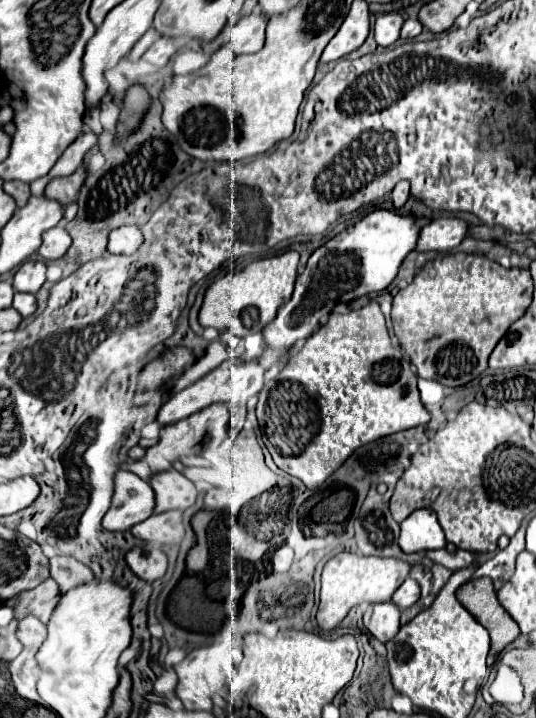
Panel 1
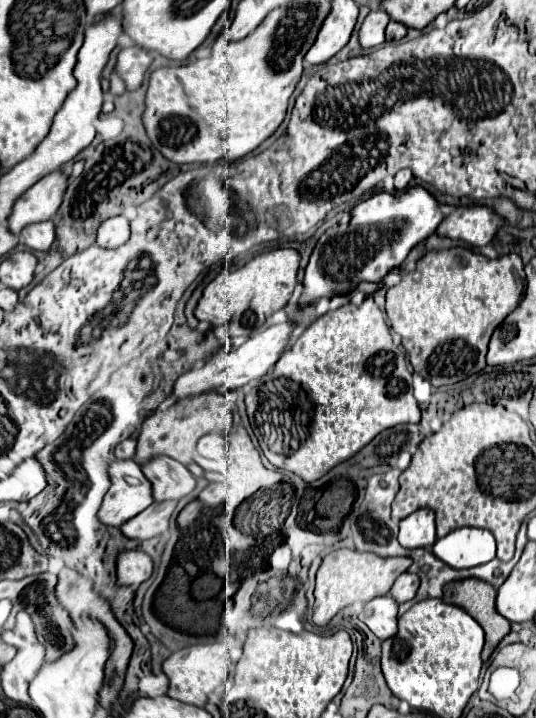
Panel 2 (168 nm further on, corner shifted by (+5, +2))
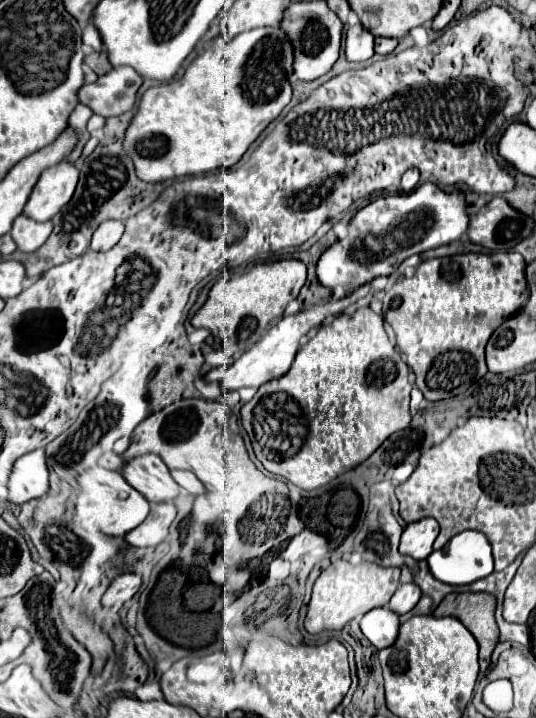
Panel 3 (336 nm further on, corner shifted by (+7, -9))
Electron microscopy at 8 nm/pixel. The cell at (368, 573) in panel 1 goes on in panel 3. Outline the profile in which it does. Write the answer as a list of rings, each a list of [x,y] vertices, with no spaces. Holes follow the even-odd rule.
[[[342,559],[334,561],[320,573],[320,577],[314,583],[304,627],[308,633],[342,629],[354,617],[362,617],[370,609],[386,605],[394,595],[394,591],[398,589],[398,585],[400,585],[400,569],[396,567],[380,567],[368,561],[362,561],[360,565],[352,565]]]

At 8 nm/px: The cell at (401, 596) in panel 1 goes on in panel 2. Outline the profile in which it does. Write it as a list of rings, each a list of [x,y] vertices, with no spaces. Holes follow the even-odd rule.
[[[404,572],[398,576],[398,580],[394,582],[392,590],[390,590],[390,596],[396,600],[396,602],[408,602],[416,596],[416,590],[420,586],[420,578],[416,574],[410,574],[410,572]]]

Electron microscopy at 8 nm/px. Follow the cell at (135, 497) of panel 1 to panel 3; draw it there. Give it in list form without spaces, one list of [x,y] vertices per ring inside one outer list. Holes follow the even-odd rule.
[[[94,467],[84,471],[78,477],[80,489],[82,493],[88,495],[88,499],[92,499],[92,507],[96,513],[96,519],[100,523],[100,531],[106,535],[114,535],[114,537],[124,537],[128,531],[132,531],[134,527],[138,527],[148,511],[150,511],[150,503],[146,501],[146,497],[136,491],[120,471],[108,471],[102,467]]]

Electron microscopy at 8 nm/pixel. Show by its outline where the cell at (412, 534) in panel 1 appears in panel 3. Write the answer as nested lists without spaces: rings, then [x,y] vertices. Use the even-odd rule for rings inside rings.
[[[432,517],[406,525],[400,539],[400,553],[414,559],[426,559],[432,553],[432,543],[438,537],[438,523]]]

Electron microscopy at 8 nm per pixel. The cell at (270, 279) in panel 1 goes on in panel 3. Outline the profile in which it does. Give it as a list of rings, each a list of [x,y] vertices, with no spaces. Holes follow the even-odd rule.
[[[296,259],[274,261],[274,263],[258,263],[248,273],[240,277],[230,277],[226,281],[218,281],[204,307],[192,317],[194,327],[204,327],[212,331],[216,339],[222,341],[222,349],[234,357],[242,353],[246,347],[254,345],[268,333],[270,325],[282,319],[284,307],[298,297],[306,281],[306,265]],[[242,323],[242,329],[238,329]]]

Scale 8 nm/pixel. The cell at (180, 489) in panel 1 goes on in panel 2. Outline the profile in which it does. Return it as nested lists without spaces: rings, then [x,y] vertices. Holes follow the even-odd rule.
[[[154,456],[140,468],[152,484],[152,496],[156,502],[180,500],[194,490],[194,476],[188,468],[168,456]]]

